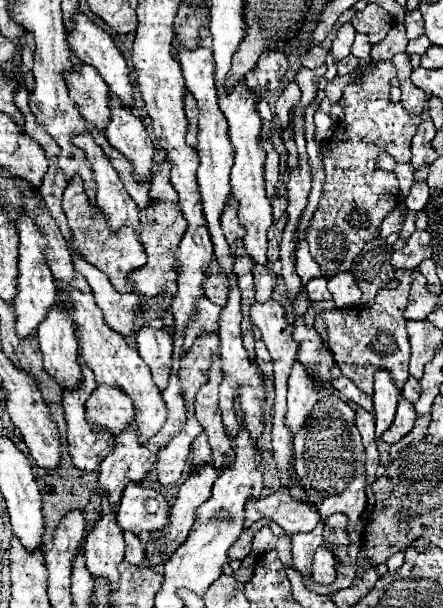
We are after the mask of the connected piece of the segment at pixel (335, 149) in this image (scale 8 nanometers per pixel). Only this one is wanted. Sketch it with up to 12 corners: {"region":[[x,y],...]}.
{"region":[[356,33],[362,75],[322,147],[306,231],[326,273],[350,271],[398,205],[388,151],[408,163],[420,117],[390,101],[394,63]]}

